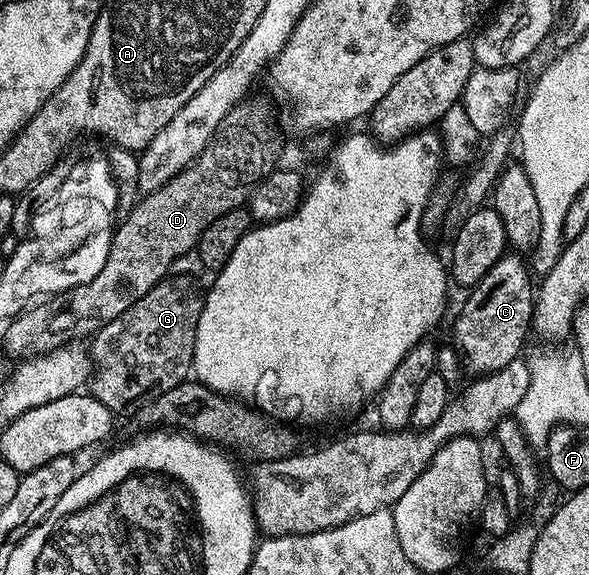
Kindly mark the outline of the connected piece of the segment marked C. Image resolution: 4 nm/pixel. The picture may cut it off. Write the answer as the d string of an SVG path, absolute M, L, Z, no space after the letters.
M506 253L500 257L498 263L469 292L471 294L456 319L452 343L465 370L472 371L475 376L488 376L494 370L501 370L508 363L517 360L528 333L530 335L533 326L532 317L535 313L535 288L534 283L532 285L533 278L529 264L519 257L521 256L516 253Z

